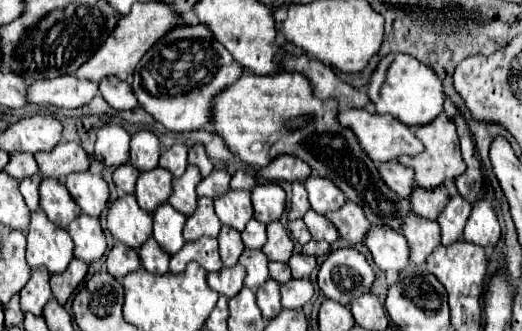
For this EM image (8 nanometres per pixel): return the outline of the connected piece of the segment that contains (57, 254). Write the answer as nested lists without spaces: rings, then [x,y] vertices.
[[[42,210],[32,212],[26,250],[30,268],[46,266],[50,274],[64,272],[72,258],[72,238],[68,230],[52,224]]]

